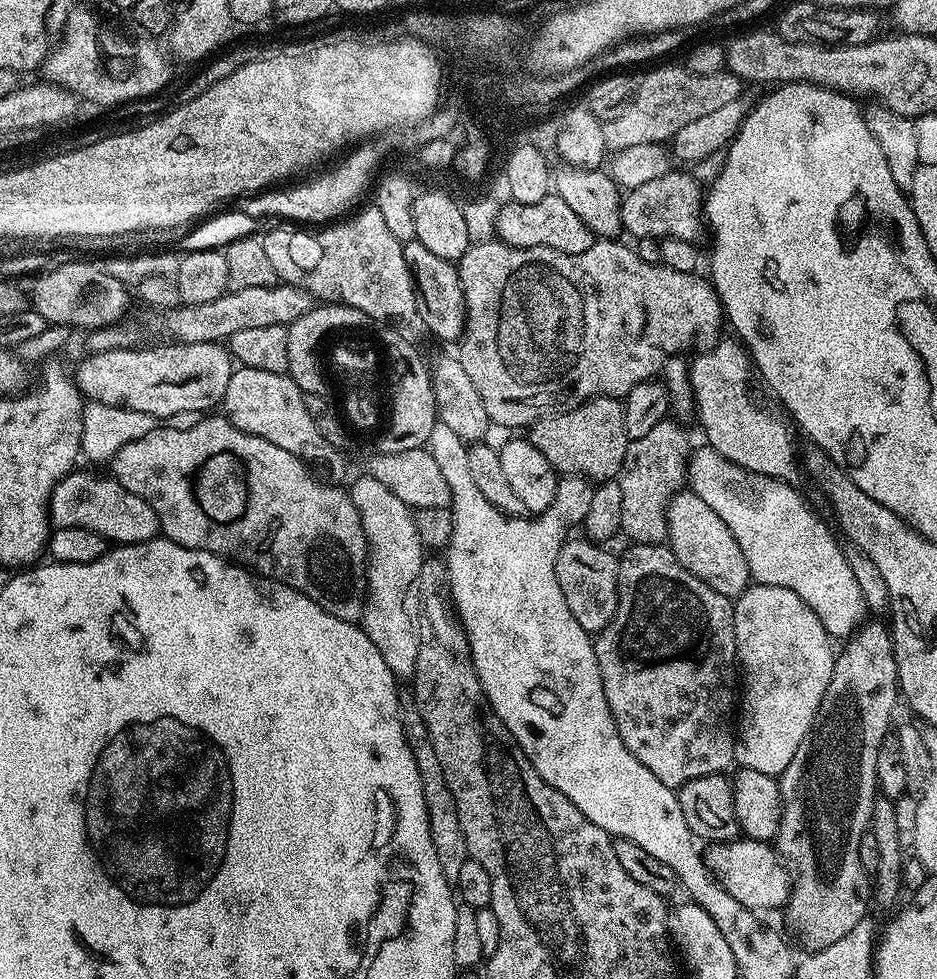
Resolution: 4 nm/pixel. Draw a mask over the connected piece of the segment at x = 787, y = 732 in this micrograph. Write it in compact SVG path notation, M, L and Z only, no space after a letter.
M753 583L741 596L735 597L732 625L738 664L742 669L742 703L738 708L735 763L740 768L758 770L758 774L779 777L786 766L790 766L790 760L798 754L798 746L812 729L824 686L830 682L836 665L837 653L834 648L832 652L834 640L822 626L818 614L814 614L814 610L810 610L794 590L786 590L782 586Z

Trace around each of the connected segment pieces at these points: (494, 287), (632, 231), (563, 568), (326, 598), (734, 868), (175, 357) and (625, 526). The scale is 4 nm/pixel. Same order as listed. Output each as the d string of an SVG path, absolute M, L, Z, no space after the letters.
M489 238L473 243L458 261L462 294L466 298L466 322L464 335L458 341L458 359L466 369L470 382L474 382L474 390L478 390L478 395L482 397L486 414L493 425L501 424L504 428L520 428L523 424L531 426L543 416L553 415L559 408L577 408L579 404L592 400L595 396L623 398L634 386L638 386L638 382L653 379L670 357L687 353L687 348L695 340L704 344L700 346L710 349L721 339L720 323L723 325L726 317L711 279L704 277L703 280L696 272L670 270L664 264L642 262L635 247L628 245L627 248L626 245L619 244L620 242L616 238L600 238L586 250L582 250L582 254L562 254L549 248L512 248L498 239Z
M670 170L625 193L620 205L621 227L636 240L642 237L674 237L695 243L704 234L703 197L703 187L700 188L690 175Z
M569 538L558 550L556 577L562 586L562 598L570 606L570 614L578 618L578 626L590 634L601 632L614 618L618 606L618 556L607 552L607 547L591 539L575 540Z
M216 414L205 415L197 424L190 426L190 430L174 430L167 426L157 426L150 434L122 446L122 450L118 450L116 457L110 461L111 475L119 480L122 486L126 486L130 494L138 494L138 498L142 498L150 505L154 514L160 519L160 532L175 544L223 556L229 562L235 562L261 576L267 576L269 580L277 580L306 594L306 598L318 602L318 606L322 606L326 614L334 614L334 618L359 621L364 615L364 601L368 586L366 571L368 543L351 495L345 489L343 492L339 483L319 479L307 463L290 454L290 450L282 450L282 446L274 446L274 442L266 442L266 438L258 438L254 434L246 434L238 430L223 415L212 415Z
M737 838L726 842L712 842L707 845L703 853L704 863L711 870L716 881L723 886L732 898L738 900L742 905L755 912L762 910L772 910L774 908L785 907L791 892L791 871L776 851L775 847L762 840L750 840L747 838Z
M167 343L157 348L137 346L88 354L74 371L80 395L106 406L118 406L157 418L177 416L183 412L204 414L215 409L212 407L223 401L226 382L230 382L234 371L232 353L223 343Z
M672 418L658 422L643 438L629 443L618 483L622 490L620 532L637 544L664 544L668 538L668 506L686 484L684 436Z

